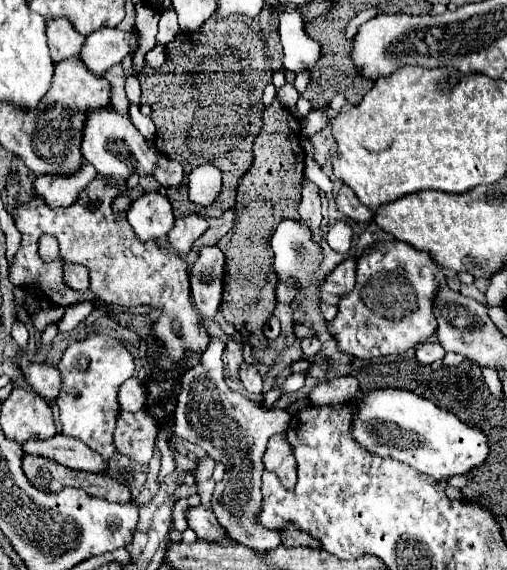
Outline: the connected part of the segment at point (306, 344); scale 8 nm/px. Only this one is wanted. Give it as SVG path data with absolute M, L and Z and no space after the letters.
M311 337L311 339L301 339L301 349L303 349L305 357L313 359L313 357L319 353L319 349L321 349L321 341L319 341L317 337Z

